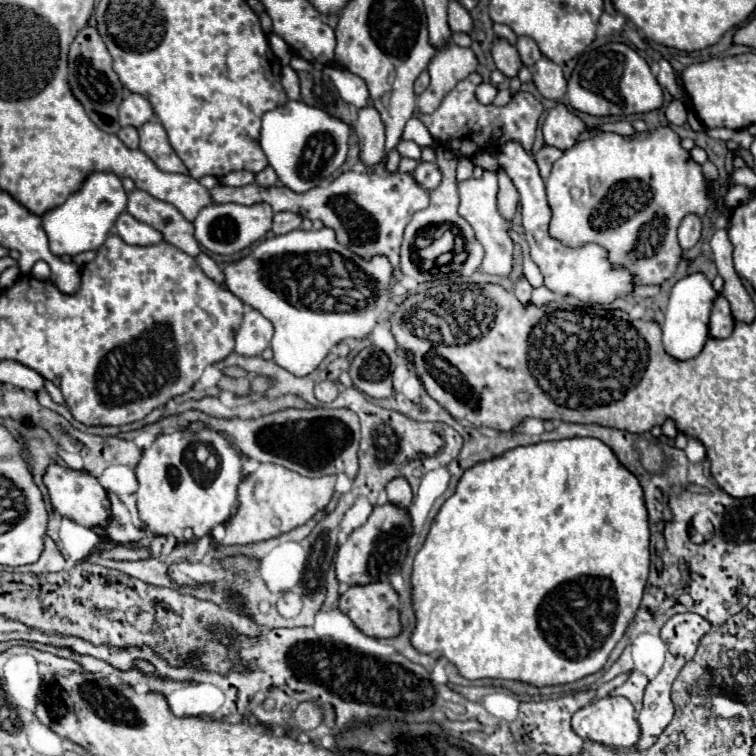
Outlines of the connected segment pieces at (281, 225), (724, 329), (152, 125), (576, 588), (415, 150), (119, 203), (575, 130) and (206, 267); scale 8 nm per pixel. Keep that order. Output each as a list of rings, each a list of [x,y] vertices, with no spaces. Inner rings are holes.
[[[278,212],[278,214],[274,214],[272,232],[274,234],[286,234],[286,232],[298,230],[300,224],[302,224],[302,216],[296,216],[294,212]]]
[[[718,294],[716,300],[714,300],[708,328],[710,328],[710,336],[712,338],[728,338],[732,334],[734,316],[732,316],[728,300],[722,294]]]
[[[152,120],[144,126],[138,128],[140,134],[140,150],[144,154],[148,154],[154,164],[164,170],[164,172],[180,172],[180,174],[188,174],[182,160],[178,158],[178,154],[172,150],[166,130],[160,122]]]
[[[570,438],[570,440],[540,442],[508,450],[498,458],[480,462],[470,470],[466,470],[458,482],[454,496],[450,496],[436,514],[428,538],[414,558],[410,582],[412,582],[412,606],[416,614],[416,626],[412,630],[410,642],[420,654],[446,658],[450,664],[456,666],[458,674],[464,676],[466,680],[480,680],[480,678],[520,680],[538,688],[576,682],[584,676],[598,672],[606,664],[612,648],[624,636],[628,622],[632,622],[648,580],[648,568],[650,568],[648,542],[650,542],[650,530],[648,530],[648,512],[644,506],[642,488],[636,476],[630,474],[612,454],[612,450],[600,440]]]
[[[400,142],[396,150],[400,152],[402,158],[414,158],[414,160],[420,160],[420,152],[422,152],[422,148],[414,142]]]
[[[92,172],[78,192],[68,196],[62,206],[42,216],[42,224],[50,240],[50,252],[54,256],[76,256],[86,250],[98,250],[124,208],[126,192],[120,178],[114,172]]]
[[[556,104],[548,112],[544,126],[542,126],[542,134],[544,134],[546,144],[560,148],[560,150],[574,146],[582,132],[586,132],[586,124],[580,120],[580,116],[576,116],[564,104]]]
[[[202,252],[202,254],[200,254],[200,256],[196,258],[196,260],[198,260],[198,264],[200,264],[200,268],[204,270],[204,274],[206,274],[208,278],[212,278],[214,282],[218,282],[220,286],[224,284],[224,280],[226,280],[226,276],[224,276],[224,272],[222,272],[222,268],[220,268],[220,266],[218,266],[218,264],[216,264],[216,262],[214,262],[214,260],[212,260],[212,258],[208,256],[208,254],[204,254],[204,252]]]

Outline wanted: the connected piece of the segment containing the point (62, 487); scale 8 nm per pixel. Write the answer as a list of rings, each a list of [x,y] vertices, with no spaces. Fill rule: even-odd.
[[[50,464],[44,472],[44,484],[48,488],[50,494],[50,502],[54,506],[54,510],[58,514],[62,514],[64,518],[70,518],[86,528],[92,526],[104,526],[110,514],[110,502],[108,502],[108,494],[106,490],[100,486],[100,482],[90,474],[90,472],[80,472],[80,470],[70,470],[66,466],[60,464]]]

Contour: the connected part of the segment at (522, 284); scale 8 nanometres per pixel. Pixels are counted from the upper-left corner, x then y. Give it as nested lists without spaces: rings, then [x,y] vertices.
[[[522,278],[520,282],[514,284],[514,294],[516,294],[516,298],[522,300],[522,302],[528,302],[528,300],[530,300],[530,290],[532,290],[532,286],[528,284],[526,278]]]

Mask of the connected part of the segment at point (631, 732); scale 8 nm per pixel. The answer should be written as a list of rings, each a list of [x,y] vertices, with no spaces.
[[[606,696],[602,700],[594,700],[588,706],[580,708],[572,716],[572,730],[590,742],[598,742],[604,746],[612,746],[616,750],[620,748],[636,748],[640,740],[640,724],[636,722],[636,710],[624,696]]]

